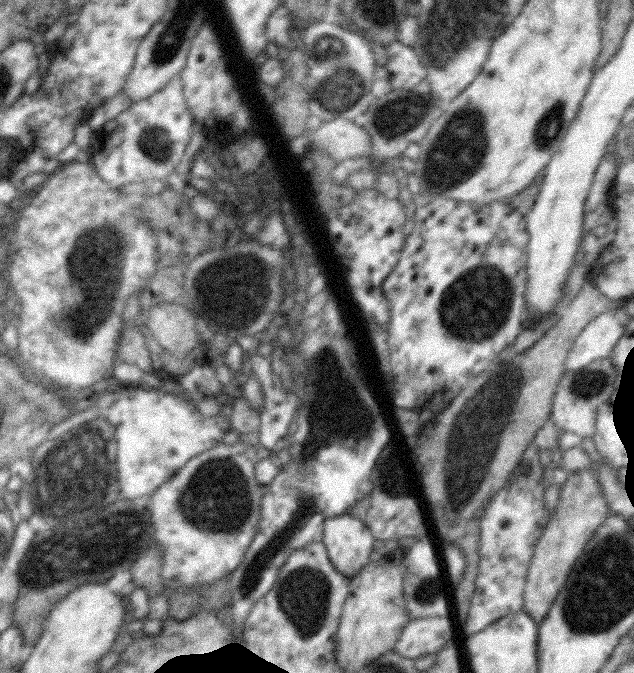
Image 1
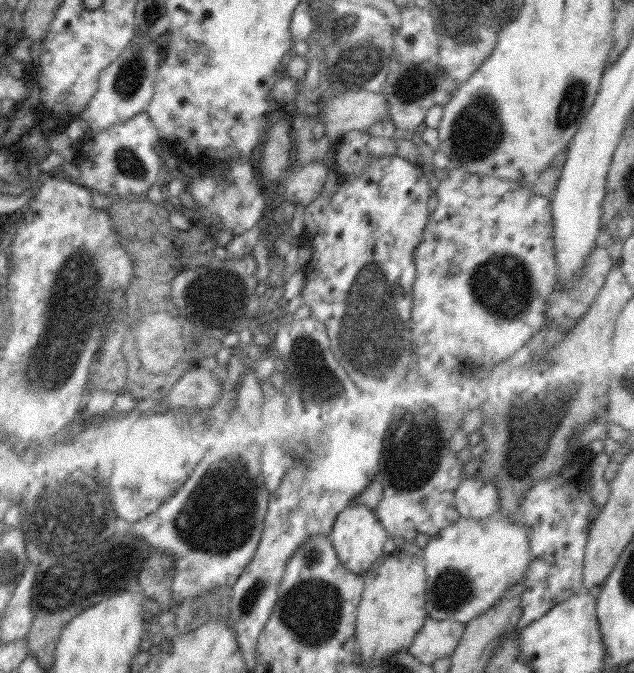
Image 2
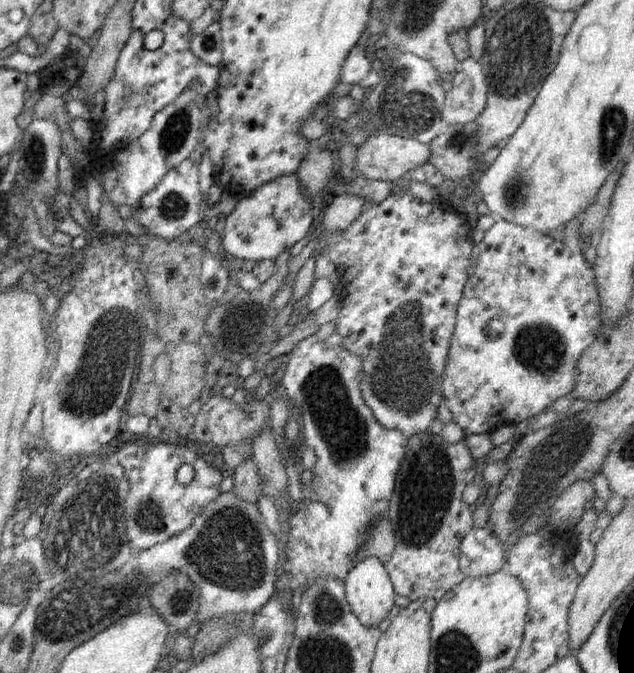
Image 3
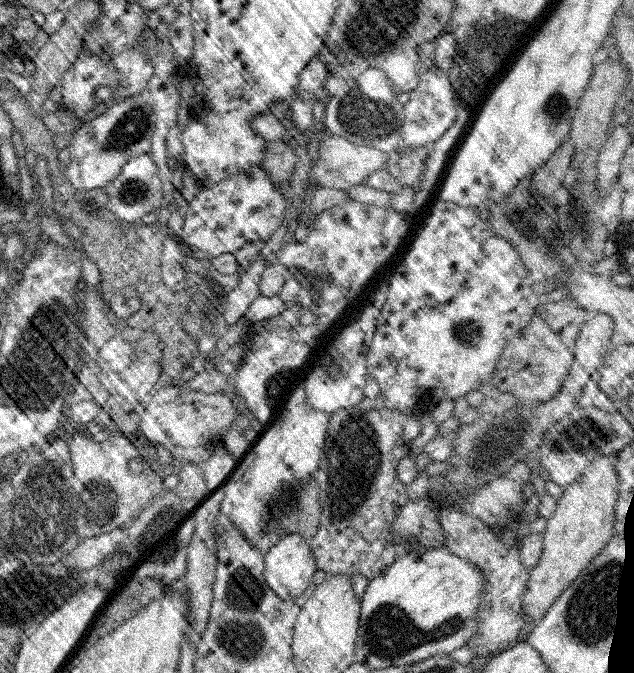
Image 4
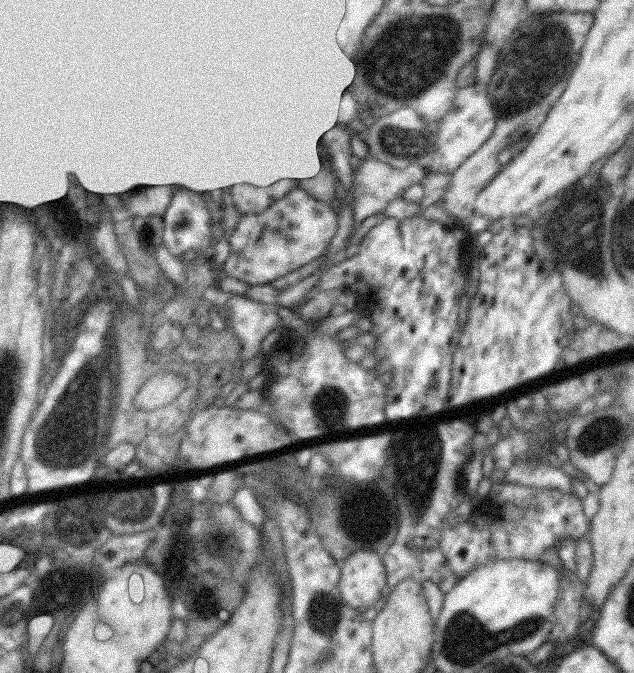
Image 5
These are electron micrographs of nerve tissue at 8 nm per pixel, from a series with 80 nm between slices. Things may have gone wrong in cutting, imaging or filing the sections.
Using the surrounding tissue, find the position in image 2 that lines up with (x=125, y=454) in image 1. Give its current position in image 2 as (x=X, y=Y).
(x=121, y=480)

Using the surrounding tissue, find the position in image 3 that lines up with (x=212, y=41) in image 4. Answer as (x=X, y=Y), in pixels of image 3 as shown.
(x=241, y=45)

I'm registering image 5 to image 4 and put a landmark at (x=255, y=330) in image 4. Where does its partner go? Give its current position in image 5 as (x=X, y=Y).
(x=299, y=353)

